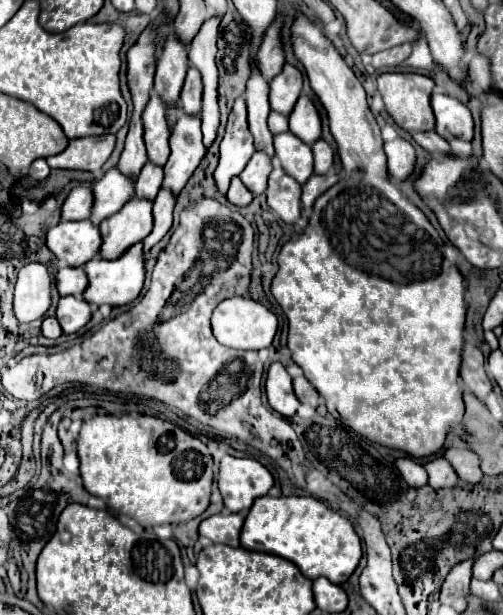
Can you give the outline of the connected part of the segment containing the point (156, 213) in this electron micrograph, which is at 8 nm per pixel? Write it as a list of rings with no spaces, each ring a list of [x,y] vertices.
[[[159,190],[155,204],[153,204],[153,218],[155,228],[153,232],[143,240],[143,250],[149,252],[171,228],[173,222],[173,208],[175,208],[175,194],[169,194],[169,190]]]

